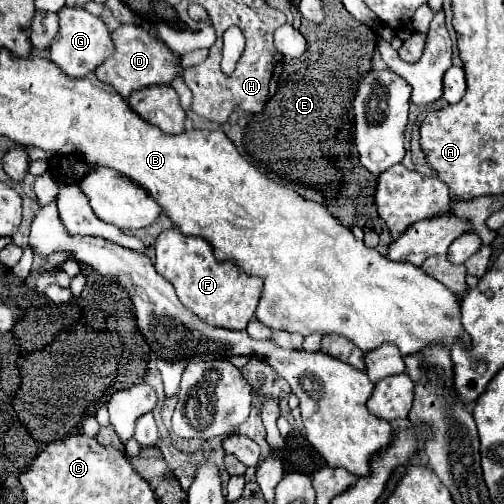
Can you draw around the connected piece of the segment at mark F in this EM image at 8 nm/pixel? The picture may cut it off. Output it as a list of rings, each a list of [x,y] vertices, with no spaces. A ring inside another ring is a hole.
[[[172,228],[158,236],[156,240],[156,272],[160,272],[176,290],[180,302],[196,312],[204,322],[228,330],[244,330],[256,312],[262,280],[258,276],[248,276],[240,272],[234,264],[220,264],[214,258],[212,246],[198,236],[186,236]]]

